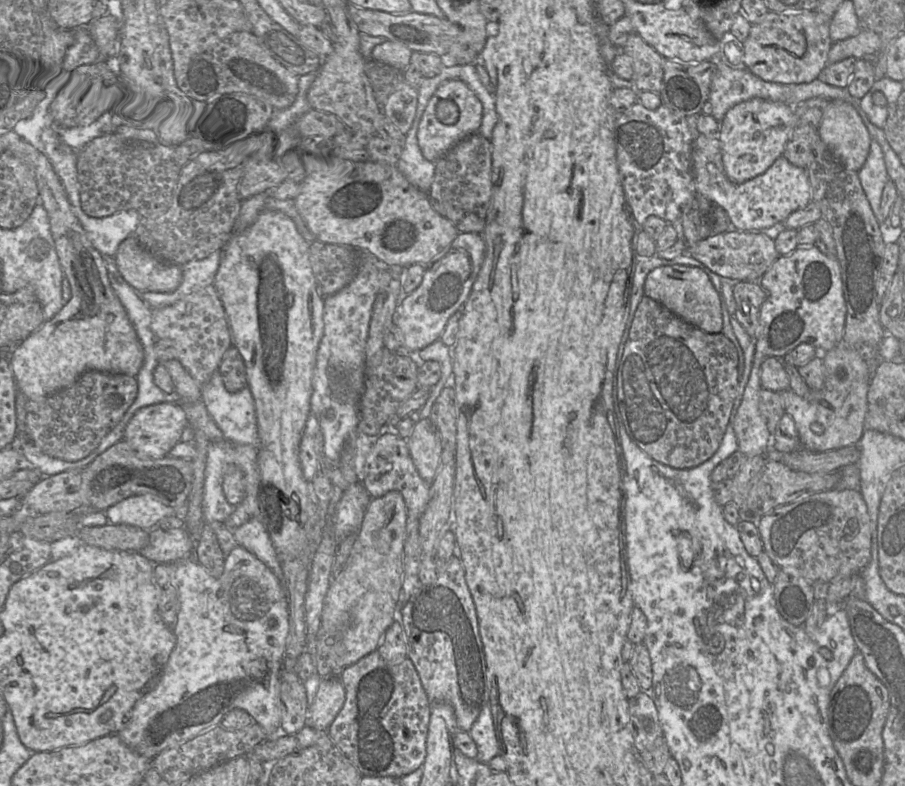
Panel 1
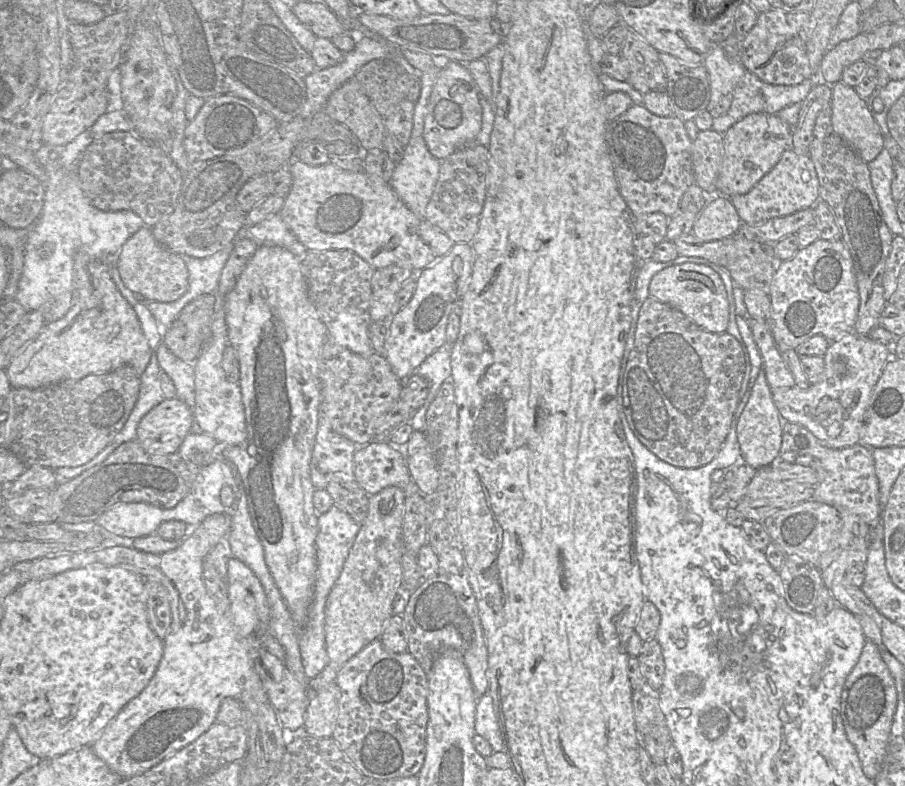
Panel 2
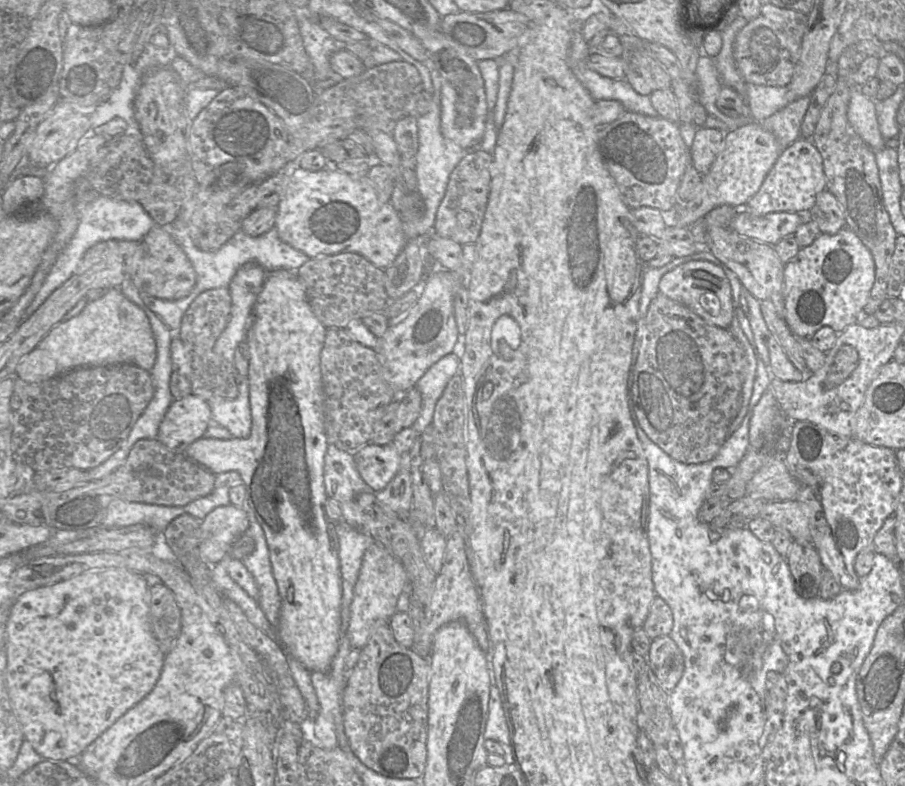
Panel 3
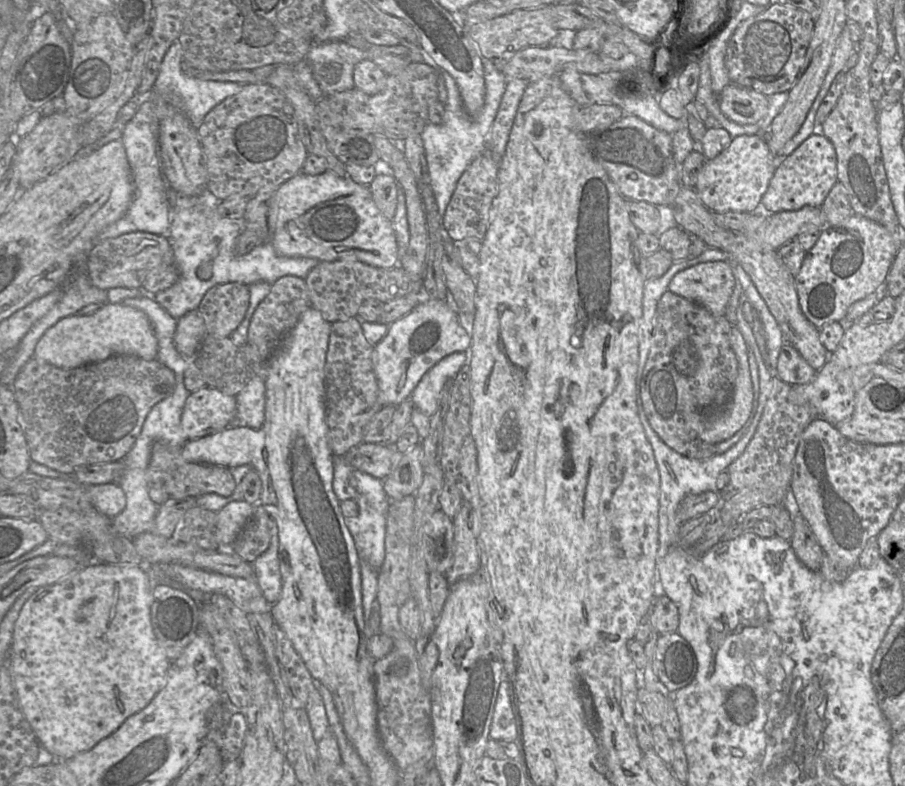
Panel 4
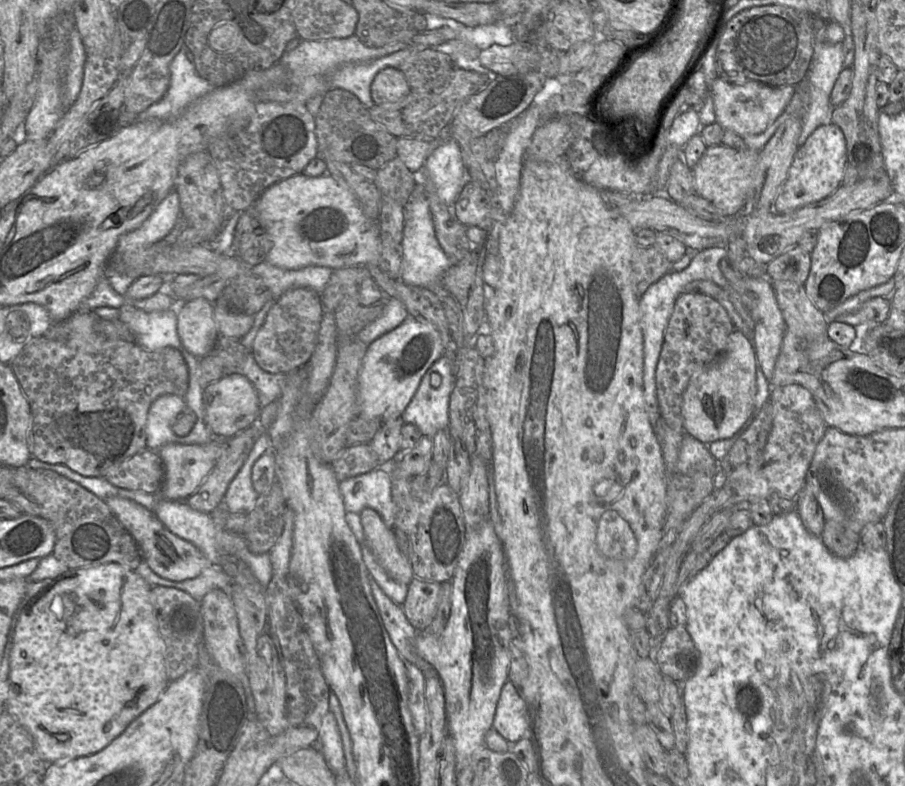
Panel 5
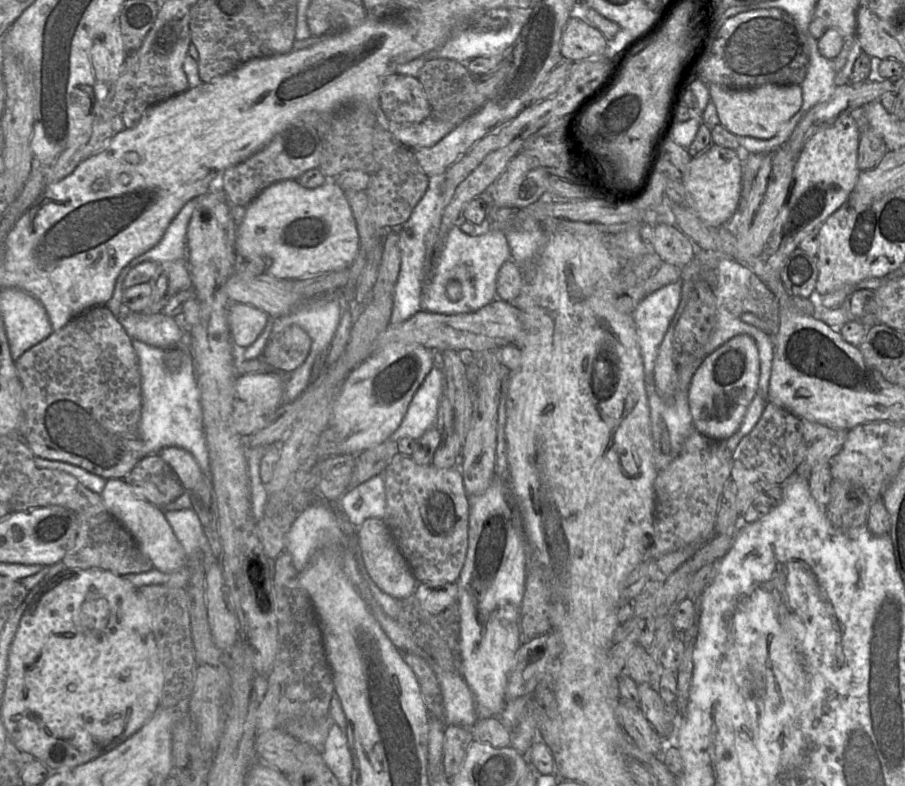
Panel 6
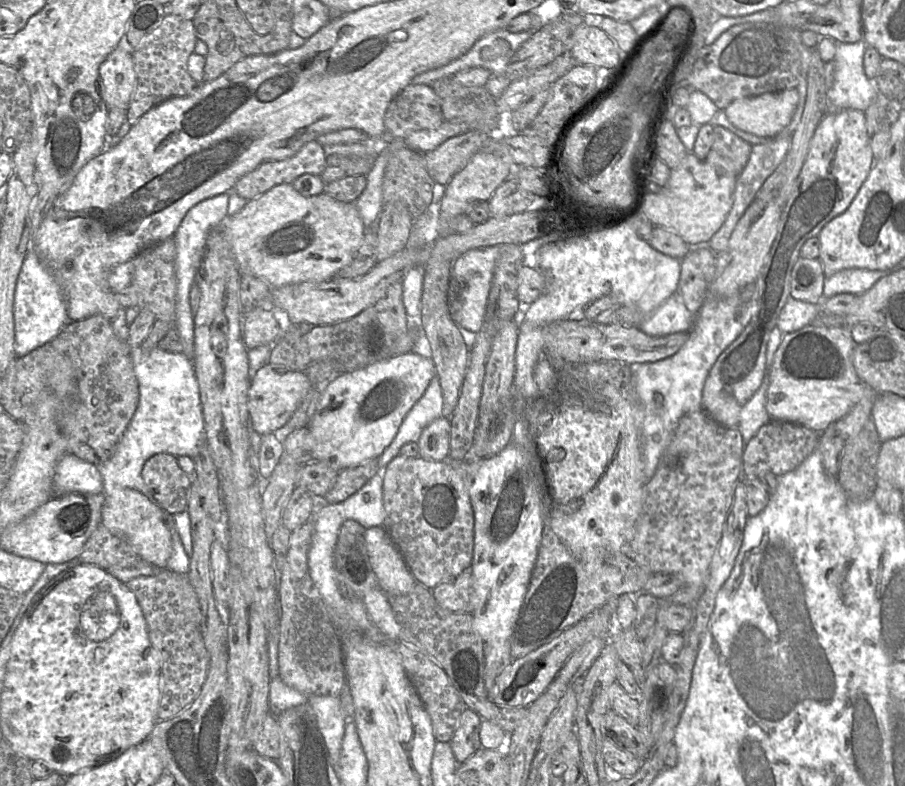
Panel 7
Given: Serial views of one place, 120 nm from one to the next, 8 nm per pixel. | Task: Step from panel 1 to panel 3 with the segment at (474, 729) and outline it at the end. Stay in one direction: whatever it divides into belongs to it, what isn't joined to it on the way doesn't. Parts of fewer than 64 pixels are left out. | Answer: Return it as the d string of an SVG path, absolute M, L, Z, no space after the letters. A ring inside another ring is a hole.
M491 673L491 688L489 698L489 713L484 730L485 739L498 741L502 745L511 747L511 736L506 721L501 693L495 684L494 673Z

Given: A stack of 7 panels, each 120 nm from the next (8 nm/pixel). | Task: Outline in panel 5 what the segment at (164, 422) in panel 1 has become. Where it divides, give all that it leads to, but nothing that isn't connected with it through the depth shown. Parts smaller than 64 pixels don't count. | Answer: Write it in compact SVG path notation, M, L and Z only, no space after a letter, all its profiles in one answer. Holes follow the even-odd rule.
M243 375L225 376L206 385L203 390L204 420L216 438L231 439L254 425L259 418L261 406L252 383Z

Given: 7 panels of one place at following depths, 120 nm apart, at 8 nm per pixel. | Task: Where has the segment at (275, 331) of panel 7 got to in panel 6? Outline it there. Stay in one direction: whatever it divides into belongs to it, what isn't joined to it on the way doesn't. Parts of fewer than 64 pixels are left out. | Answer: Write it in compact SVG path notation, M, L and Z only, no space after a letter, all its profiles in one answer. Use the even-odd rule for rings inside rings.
M230 303L227 321L234 346L246 349L253 344L264 330L268 319L269 315L256 307Z

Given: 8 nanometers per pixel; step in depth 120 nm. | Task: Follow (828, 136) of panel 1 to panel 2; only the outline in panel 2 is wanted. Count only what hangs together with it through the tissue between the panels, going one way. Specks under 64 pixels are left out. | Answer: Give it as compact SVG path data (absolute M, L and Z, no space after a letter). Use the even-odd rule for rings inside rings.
M843 82L832 86L832 126L834 131L858 154L866 163L873 161L884 149L884 135L862 99L855 89Z

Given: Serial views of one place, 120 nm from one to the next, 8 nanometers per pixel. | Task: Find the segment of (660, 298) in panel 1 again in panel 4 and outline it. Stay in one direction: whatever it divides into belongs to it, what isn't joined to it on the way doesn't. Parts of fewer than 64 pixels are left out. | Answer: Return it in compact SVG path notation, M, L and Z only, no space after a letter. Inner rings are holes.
M712 261L679 271L668 290L701 305L714 316L725 316L734 287L731 266L725 261Z

